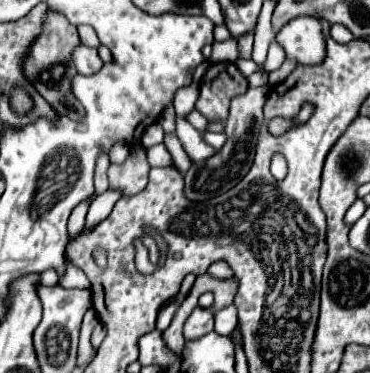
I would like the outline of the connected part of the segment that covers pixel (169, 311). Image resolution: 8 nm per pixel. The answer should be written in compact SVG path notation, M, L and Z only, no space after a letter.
M169 301L169 303L159 311L159 317L157 317L157 329L159 329L159 331L165 331L165 329L171 325L175 311L177 311L177 303L175 303L175 301Z

